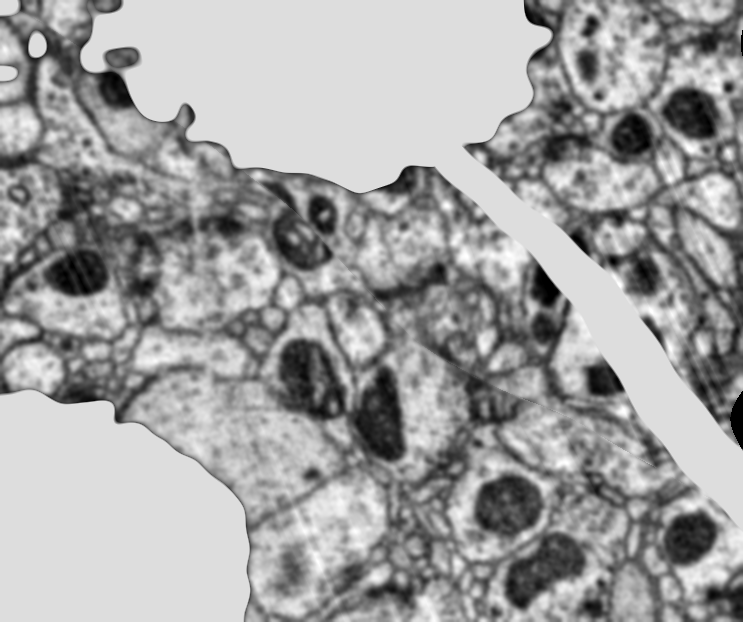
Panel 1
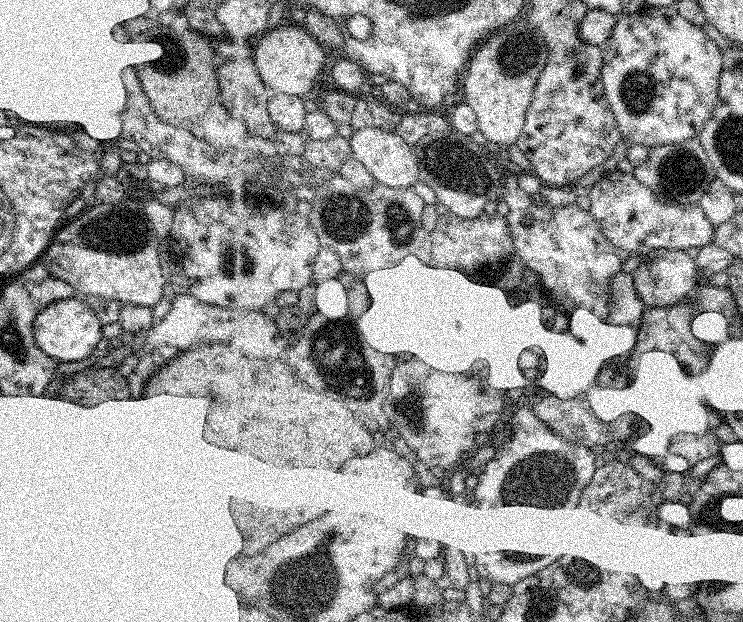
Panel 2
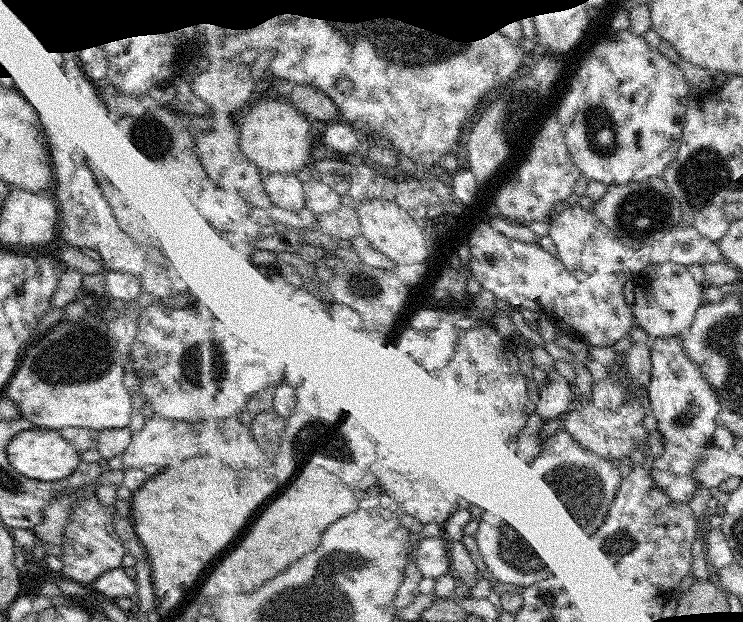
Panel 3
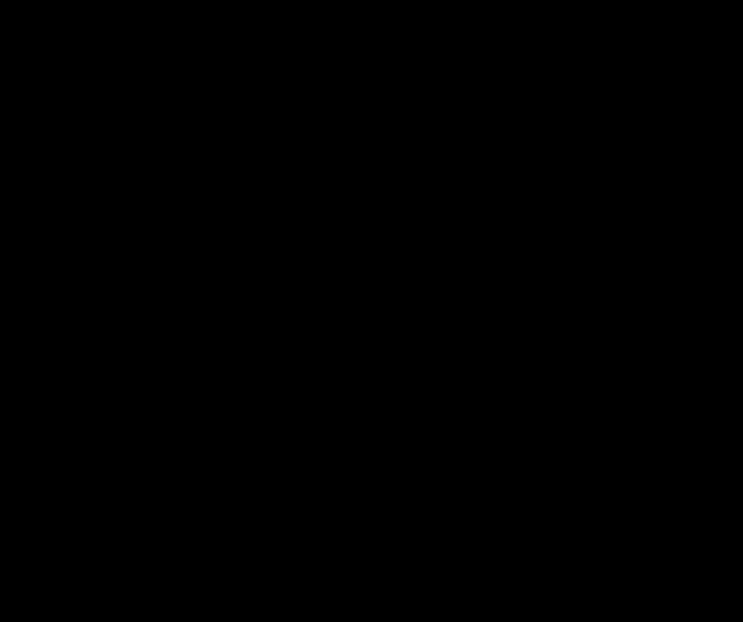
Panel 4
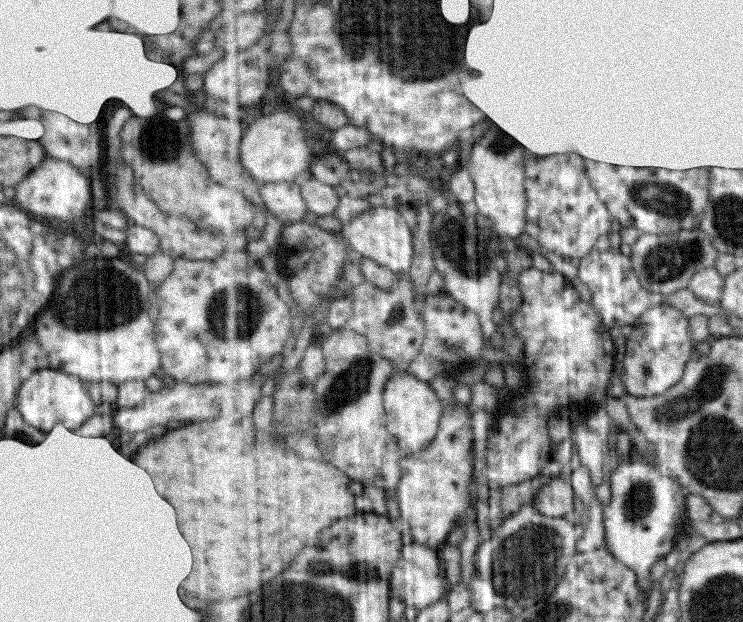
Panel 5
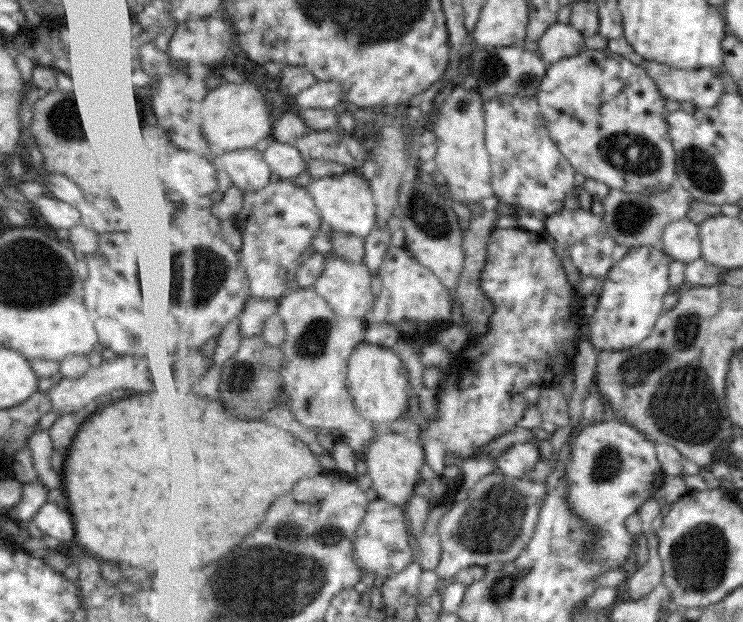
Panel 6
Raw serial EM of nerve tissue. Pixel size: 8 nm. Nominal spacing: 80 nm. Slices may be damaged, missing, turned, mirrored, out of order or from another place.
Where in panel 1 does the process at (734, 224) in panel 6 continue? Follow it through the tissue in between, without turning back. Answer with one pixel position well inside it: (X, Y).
(715, 196)

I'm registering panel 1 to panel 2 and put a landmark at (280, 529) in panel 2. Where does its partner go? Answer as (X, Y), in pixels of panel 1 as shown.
(260, 516)

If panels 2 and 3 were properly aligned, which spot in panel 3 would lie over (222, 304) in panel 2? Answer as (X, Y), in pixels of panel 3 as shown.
(193, 415)

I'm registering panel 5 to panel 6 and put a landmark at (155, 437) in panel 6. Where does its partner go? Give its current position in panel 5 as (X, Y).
(214, 467)

